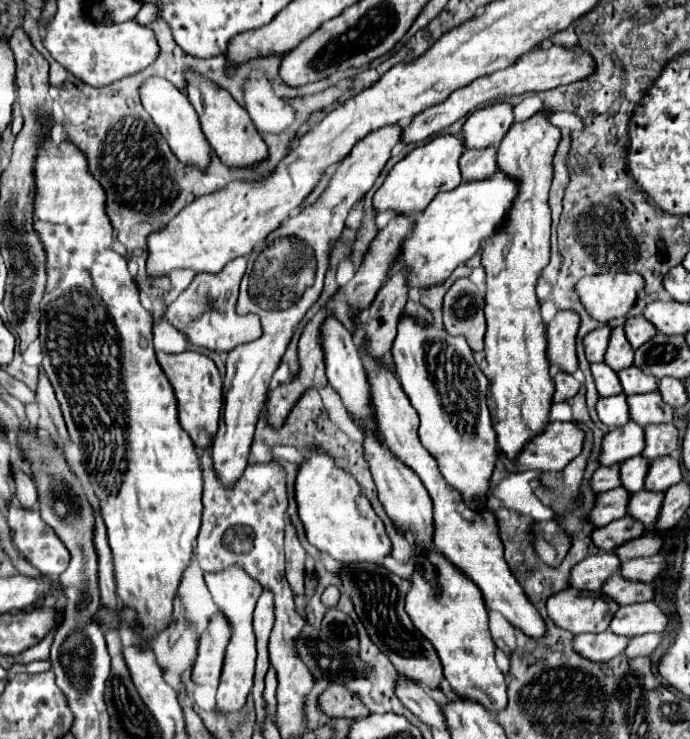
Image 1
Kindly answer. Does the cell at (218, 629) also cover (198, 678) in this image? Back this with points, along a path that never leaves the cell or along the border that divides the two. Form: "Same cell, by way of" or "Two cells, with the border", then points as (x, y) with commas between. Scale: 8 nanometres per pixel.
Same cell, by way of (210, 659)

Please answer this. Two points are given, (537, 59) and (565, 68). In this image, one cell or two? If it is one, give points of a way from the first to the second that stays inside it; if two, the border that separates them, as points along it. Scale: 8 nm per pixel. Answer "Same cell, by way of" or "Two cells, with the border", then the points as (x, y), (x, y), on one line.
Same cell, by way of (533, 69)

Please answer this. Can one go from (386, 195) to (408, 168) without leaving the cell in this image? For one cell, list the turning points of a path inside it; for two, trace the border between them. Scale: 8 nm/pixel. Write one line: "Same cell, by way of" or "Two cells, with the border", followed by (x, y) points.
Same cell, by way of (395, 182)

